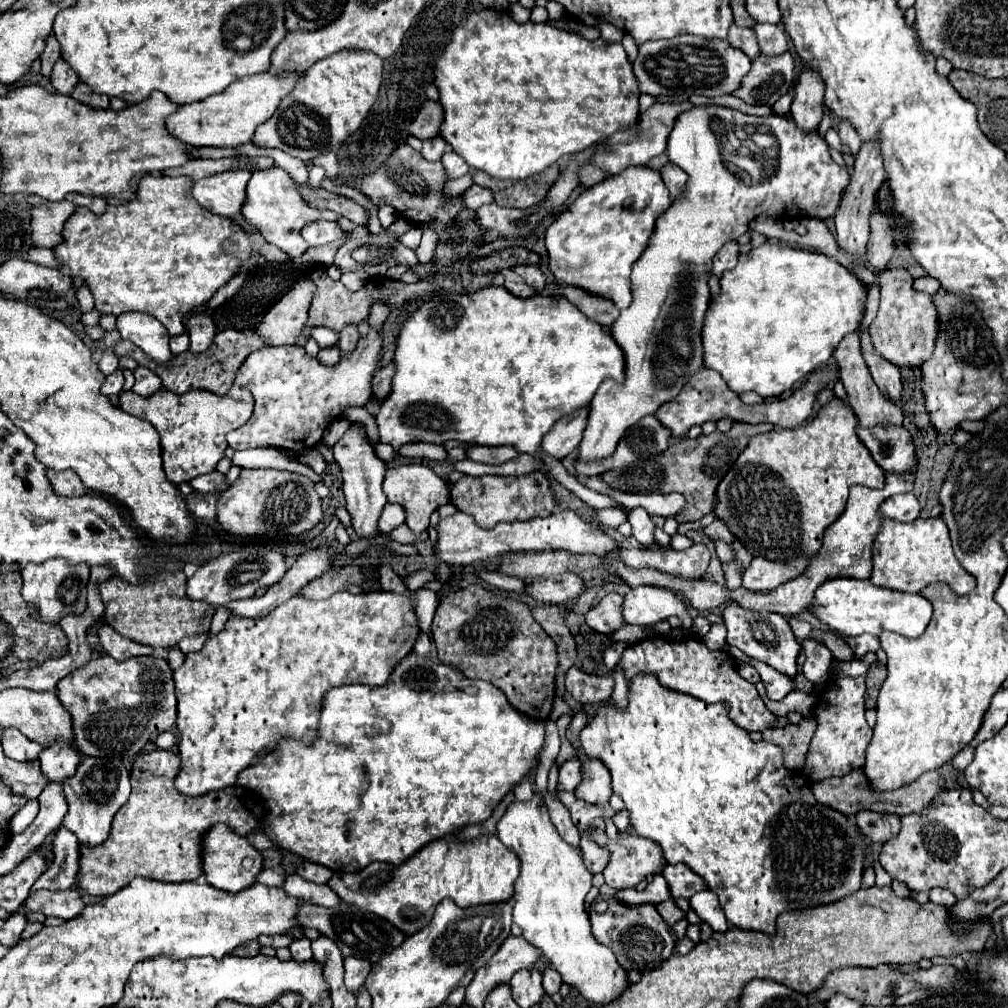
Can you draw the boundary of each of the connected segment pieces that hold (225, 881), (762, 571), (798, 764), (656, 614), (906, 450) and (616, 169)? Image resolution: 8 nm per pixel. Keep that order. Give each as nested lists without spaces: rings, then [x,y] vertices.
[[[226,825],[210,827],[202,837],[202,873],[206,881],[228,893],[238,893],[256,883],[256,875],[262,871],[262,855],[248,843],[246,837],[236,835]]]
[[[756,557],[752,565],[744,573],[744,583],[748,591],[772,591],[782,583],[796,579],[808,567],[806,557],[794,557],[790,561],[770,561],[764,557]]]
[[[804,717],[796,725],[788,723],[786,727],[774,727],[774,729],[762,731],[762,739],[782,747],[786,769],[800,771],[804,767],[814,729],[816,729],[816,721],[812,717]]]
[[[634,587],[624,597],[622,617],[626,625],[656,625],[658,621],[676,615],[682,619],[684,629],[692,627],[692,617],[688,615],[686,603],[674,593],[660,587]]]
[[[856,425],[856,433],[884,471],[902,473],[902,469],[910,469],[910,465],[916,465],[912,437],[902,425]]]
[[[660,101],[654,103],[648,111],[644,111],[640,115],[638,125],[634,125],[630,129],[624,129],[624,131],[618,131],[608,139],[608,143],[610,143],[608,151],[604,151],[602,147],[598,149],[598,153],[594,157],[594,165],[606,169],[612,175],[616,175],[616,173],[620,173],[620,171],[624,171],[632,165],[646,165],[648,159],[652,159],[654,155],[660,155],[660,153],[666,151],[666,139],[668,139],[672,127],[674,127],[676,117],[682,111],[688,111],[692,107],[694,105],[690,101],[686,101],[686,103],[660,103]]]

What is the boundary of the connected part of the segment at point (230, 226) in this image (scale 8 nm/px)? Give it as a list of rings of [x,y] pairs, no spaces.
[[[145,174],[133,201],[117,207],[108,205],[104,215],[94,215],[86,207],[76,207],[64,223],[64,241],[52,251],[56,259],[70,269],[72,277],[82,277],[102,315],[112,313],[118,317],[126,311],[148,313],[156,317],[170,335],[182,335],[184,317],[226,285],[236,275],[236,269],[250,257],[250,237],[230,219],[202,209],[194,197],[190,197],[190,183],[188,177]]]

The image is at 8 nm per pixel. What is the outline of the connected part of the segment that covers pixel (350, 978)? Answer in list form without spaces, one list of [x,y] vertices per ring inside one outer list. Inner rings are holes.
[[[344,957],[344,969],[346,969],[344,983],[354,993],[354,991],[358,991],[364,985],[366,975],[372,969],[372,963],[370,961],[364,961],[360,957]]]

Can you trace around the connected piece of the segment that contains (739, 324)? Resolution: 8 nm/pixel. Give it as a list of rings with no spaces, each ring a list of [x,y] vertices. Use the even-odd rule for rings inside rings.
[[[780,243],[754,247],[748,255],[740,255],[734,269],[722,273],[720,295],[712,299],[704,315],[704,367],[718,371],[734,393],[756,391],[762,397],[778,397],[798,379],[822,367],[842,337],[856,331],[866,309],[866,295],[866,285],[832,257]]]

